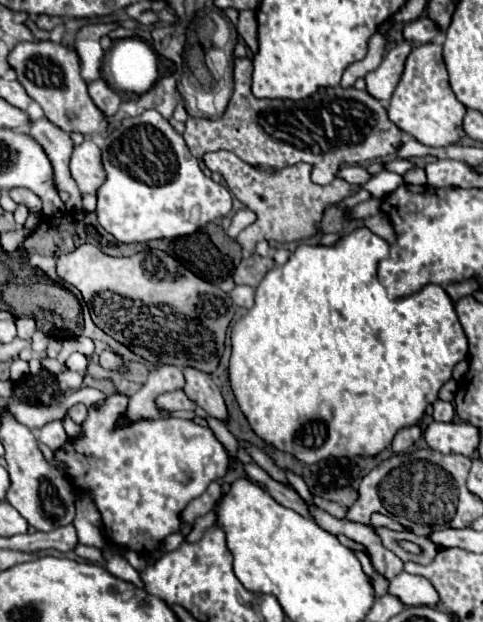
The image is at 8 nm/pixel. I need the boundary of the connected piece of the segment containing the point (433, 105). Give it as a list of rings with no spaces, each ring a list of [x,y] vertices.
[[[432,42],[414,46],[406,58],[404,74],[392,94],[388,118],[402,132],[410,134],[426,146],[450,146],[464,136],[462,116],[466,116],[466,106],[460,104],[452,92],[448,70],[442,58],[442,46]]]

